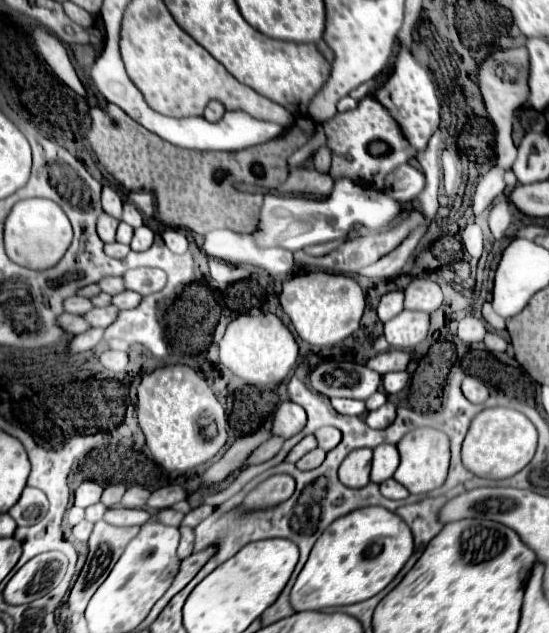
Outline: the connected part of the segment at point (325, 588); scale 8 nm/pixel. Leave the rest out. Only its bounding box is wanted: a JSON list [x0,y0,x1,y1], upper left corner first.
[291,506,411,612]

